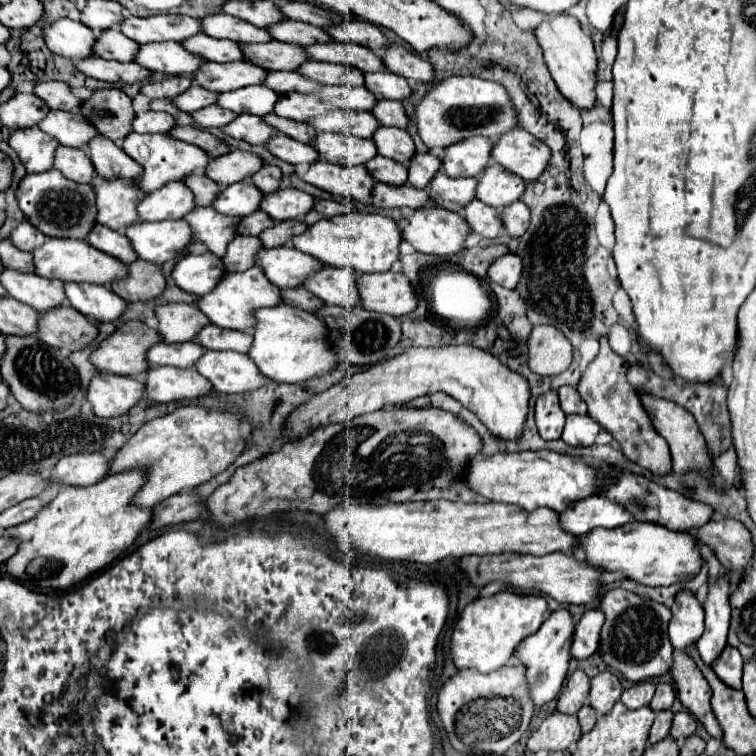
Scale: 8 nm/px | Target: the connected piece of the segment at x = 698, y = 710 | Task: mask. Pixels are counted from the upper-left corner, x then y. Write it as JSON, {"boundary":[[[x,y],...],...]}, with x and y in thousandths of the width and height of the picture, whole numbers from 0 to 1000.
{"boundary":[[[892,860],[892,876],[886,884],[886,894],[894,905],[902,934],[931,958],[934,968],[942,976],[952,979],[955,966],[952,966],[952,960],[942,944],[942,934],[939,934],[942,913],[939,913],[937,902],[931,899],[929,889],[923,886],[923,881],[918,878],[918,873],[907,862]]]}

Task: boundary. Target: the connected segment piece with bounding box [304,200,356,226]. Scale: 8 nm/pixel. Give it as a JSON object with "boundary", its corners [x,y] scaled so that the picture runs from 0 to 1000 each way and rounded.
{"boundary":[[[418,265],[413,278],[402,286],[402,294],[405,294],[405,299],[413,299],[423,288],[439,288],[439,286],[463,283],[463,280],[471,280],[471,275],[466,270],[450,270],[444,265]]]}

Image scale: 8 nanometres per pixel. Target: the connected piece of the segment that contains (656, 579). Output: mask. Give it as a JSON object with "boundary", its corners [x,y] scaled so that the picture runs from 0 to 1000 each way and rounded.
{"boundary":[[[831,690],[815,701],[783,701],[767,712],[767,722],[775,730],[775,743],[802,757],[825,759],[854,775],[889,775],[894,770],[915,767],[934,743],[926,733],[926,717],[913,704],[892,704],[865,690]]]}

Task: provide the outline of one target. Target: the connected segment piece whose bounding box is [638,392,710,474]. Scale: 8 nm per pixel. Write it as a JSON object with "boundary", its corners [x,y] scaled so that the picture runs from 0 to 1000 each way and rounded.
{"boundary":[[[844,519],[844,524],[847,524],[847,532],[849,532],[852,542],[857,545],[868,571],[886,590],[892,624],[902,627],[902,624],[910,624],[910,622],[923,622],[929,627],[937,627],[939,624],[939,603],[937,603],[937,595],[934,595],[931,577],[929,577],[929,571],[923,569],[923,563],[918,558],[918,550],[913,545],[902,542],[902,537],[897,537],[892,532],[881,532],[878,526],[865,526],[865,524],[854,521],[854,519]]]}

